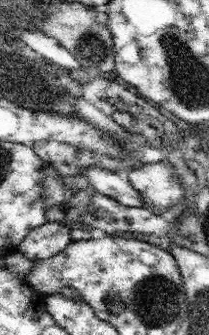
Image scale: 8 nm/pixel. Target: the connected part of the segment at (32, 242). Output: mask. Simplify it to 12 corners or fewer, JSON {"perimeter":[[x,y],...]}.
{"perimeter":[[64,222],[31,230],[16,248],[32,263],[72,241]]}

